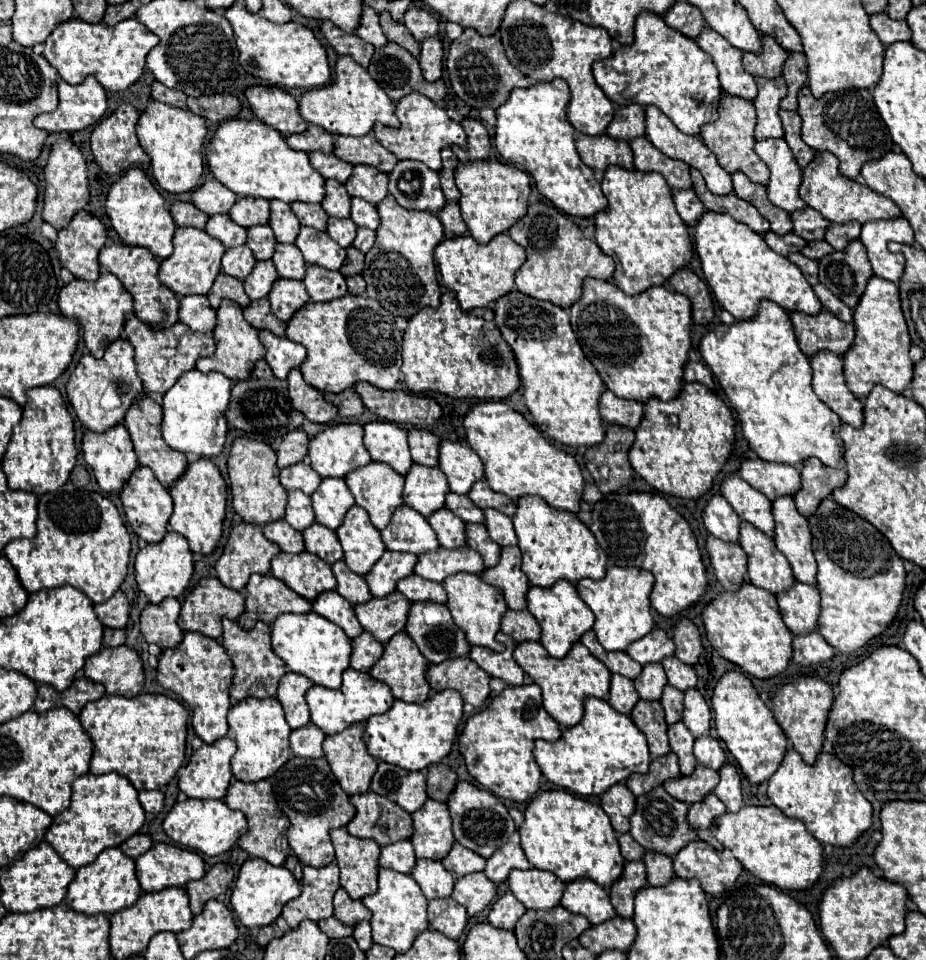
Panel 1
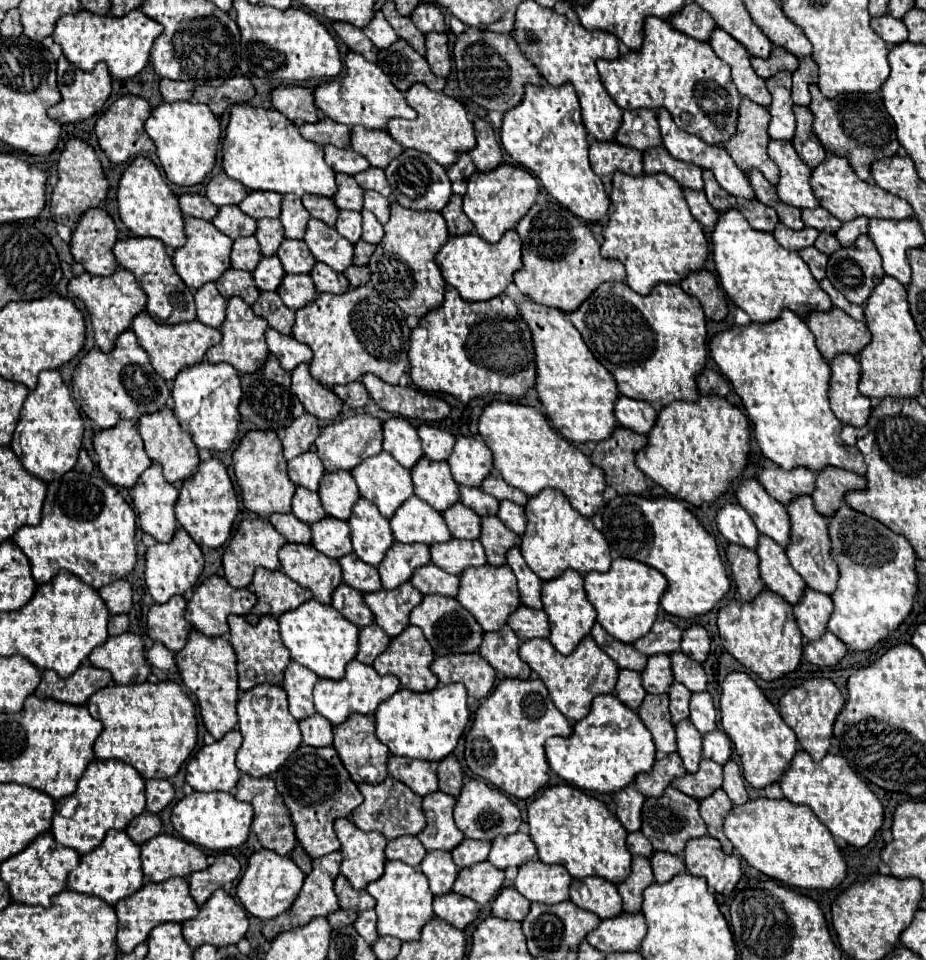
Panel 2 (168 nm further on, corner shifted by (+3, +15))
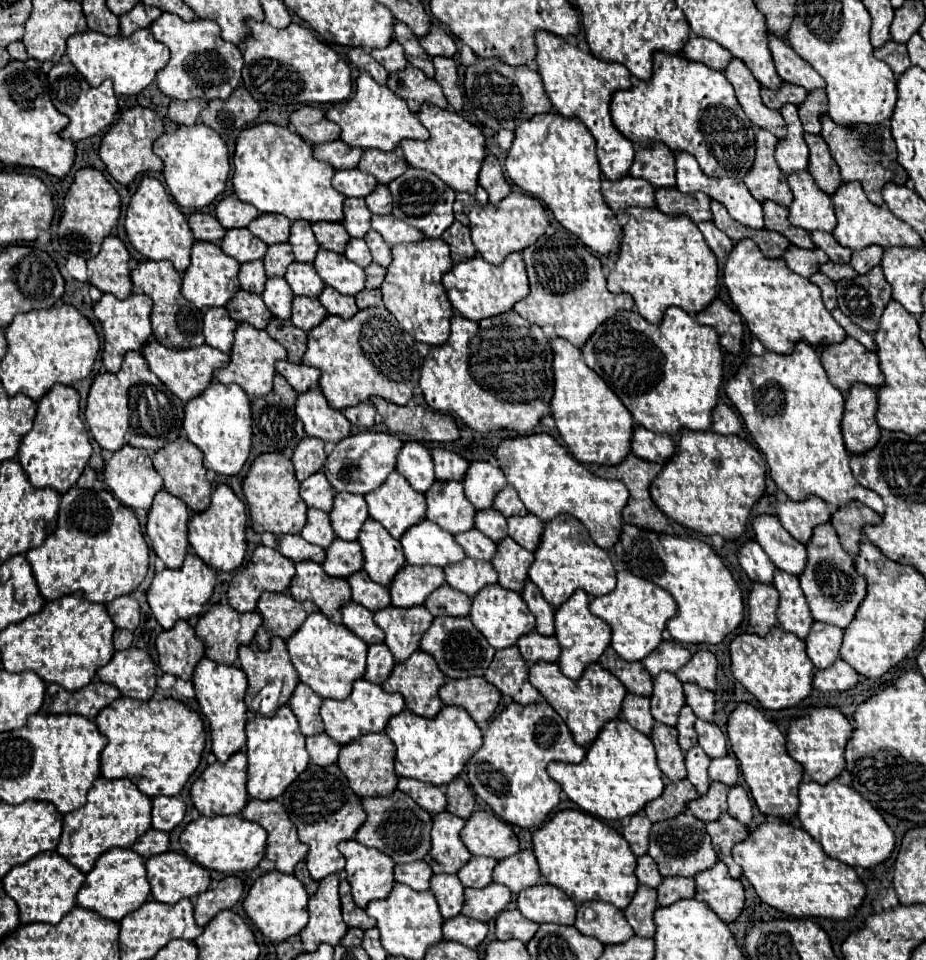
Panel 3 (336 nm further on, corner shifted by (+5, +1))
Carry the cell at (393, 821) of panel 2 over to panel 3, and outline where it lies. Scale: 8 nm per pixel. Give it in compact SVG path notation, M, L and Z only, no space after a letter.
M393 791L387 797L371 797L363 799L363 809L367 813L365 823L359 827L355 841L365 847L375 847L389 855L395 863L411 863L423 859L431 849L431 815L421 809L409 795L403 791Z

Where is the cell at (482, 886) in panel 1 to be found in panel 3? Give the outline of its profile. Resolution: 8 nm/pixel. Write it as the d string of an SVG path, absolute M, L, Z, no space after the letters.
M489 883L483 889L467 887L461 913L487 923L493 917L497 917L507 907L509 901L511 901L511 891L505 885Z

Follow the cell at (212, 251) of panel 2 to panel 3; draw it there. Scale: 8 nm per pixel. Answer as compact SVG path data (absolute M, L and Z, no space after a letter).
M195 241L191 249L191 265L183 273L181 293L199 309L201 307L223 307L231 299L231 295L239 289L237 271L239 271L239 261L225 255L219 245L207 243L207 241Z

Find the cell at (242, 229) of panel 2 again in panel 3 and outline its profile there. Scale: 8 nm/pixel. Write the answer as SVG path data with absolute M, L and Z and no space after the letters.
M227 229L219 245L229 257L241 263L263 259L267 251L267 245L261 239L257 239L249 229Z

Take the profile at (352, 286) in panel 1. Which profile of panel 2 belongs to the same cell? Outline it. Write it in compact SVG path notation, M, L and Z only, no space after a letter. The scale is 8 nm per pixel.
M351 265L351 267L345 271L345 277L349 279L351 287L361 287L361 285L369 283L369 269L367 269L367 267Z

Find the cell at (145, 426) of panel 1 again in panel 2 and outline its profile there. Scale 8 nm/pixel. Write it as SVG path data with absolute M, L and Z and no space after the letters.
M165 407L165 409L161 409L161 411L153 413L153 415L141 417L141 419L139 419L139 433L141 433L143 441L145 441L145 451L147 451L147 455L149 455L155 463L159 463L159 465L163 467L163 475L165 475L165 479L167 479L169 483L179 485L179 483L183 483L185 479L193 477L193 473L197 471L199 461L201 461L201 459L199 459L199 451L197 451L197 447L193 445L193 439L189 437L189 433L185 433L185 431L181 429L181 425L179 425L179 421L175 419L175 415L173 415L171 409Z

